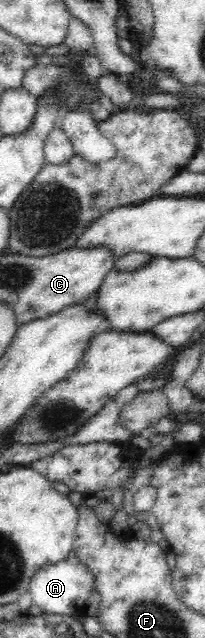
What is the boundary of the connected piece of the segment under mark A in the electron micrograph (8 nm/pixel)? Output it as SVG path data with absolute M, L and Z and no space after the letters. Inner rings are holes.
M70 552L66 560L60 560L56 564L49 564L37 570L31 578L29 592L33 604L37 604L42 613L79 615L84 613L86 599L95 588L94 575L90 569L73 552Z

